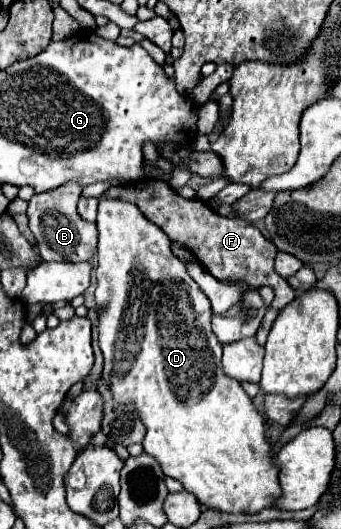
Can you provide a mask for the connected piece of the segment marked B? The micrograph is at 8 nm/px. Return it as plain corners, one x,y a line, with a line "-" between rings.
68,183
60,189
34,195
28,201
26,215
30,219
30,231
36,237
36,247
38,247
38,253
44,261
78,263
78,261
92,259
92,255
96,251
96,243
98,243
98,231
96,231
94,223
80,219
80,215
76,211
76,203
80,199
80,193
82,193
82,189
78,183

